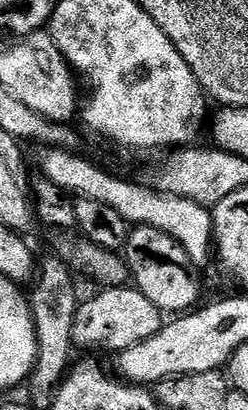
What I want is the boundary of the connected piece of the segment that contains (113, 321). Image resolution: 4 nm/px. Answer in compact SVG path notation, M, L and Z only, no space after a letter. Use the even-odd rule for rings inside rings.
M134 285L126 287L104 287L96 290L96 295L92 299L85 298L78 304L76 309L76 317L73 319L72 341L76 348L79 347L83 353L95 353L91 351L111 351L110 353L118 353L129 349L129 345L137 345L141 341L149 341L149 337L153 337L153 333L157 333L165 325L164 312L157 309L157 305L153 305L153 301L149 301L149 297L145 297L145 293L138 291Z

